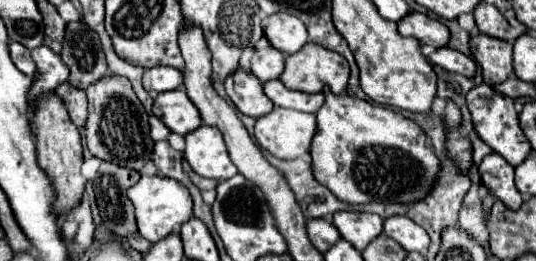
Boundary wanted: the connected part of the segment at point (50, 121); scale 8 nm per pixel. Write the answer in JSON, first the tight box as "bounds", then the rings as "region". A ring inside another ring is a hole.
{"bounds":[34,94,86,216],"region":[[[46,94],[38,102],[38,110],[34,114],[34,134],[36,134],[36,156],[40,168],[48,174],[52,188],[56,192],[56,200],[52,212],[56,216],[64,216],[70,208],[76,208],[84,196],[86,178],[80,174],[82,166],[82,142],[78,128],[70,122],[70,116],[56,94]]]}

